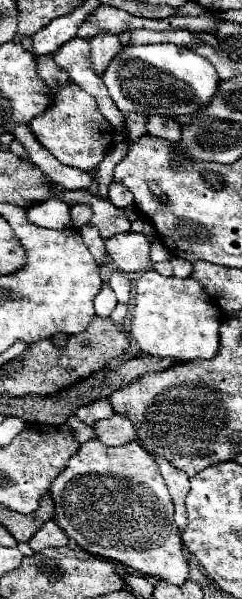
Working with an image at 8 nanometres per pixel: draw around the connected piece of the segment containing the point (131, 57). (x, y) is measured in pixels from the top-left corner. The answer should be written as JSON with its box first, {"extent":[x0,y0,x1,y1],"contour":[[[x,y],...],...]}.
{"extent":[102,44,220,114],"contour":[[[176,44],[126,46],[114,56],[102,80],[122,114],[198,114],[218,92],[220,76],[210,60]]]}

